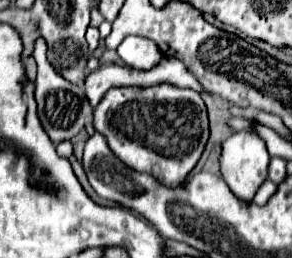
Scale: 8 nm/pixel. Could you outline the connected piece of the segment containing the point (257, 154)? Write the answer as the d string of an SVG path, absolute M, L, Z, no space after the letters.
M237 131L223 143L221 175L241 201L253 201L257 189L267 179L269 161L269 151L259 135Z

